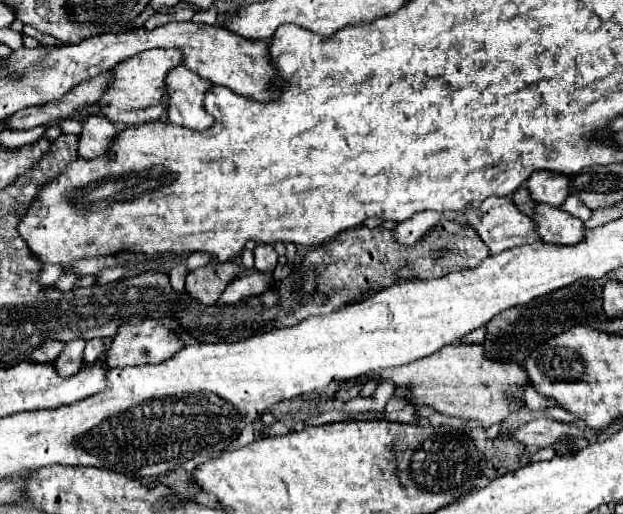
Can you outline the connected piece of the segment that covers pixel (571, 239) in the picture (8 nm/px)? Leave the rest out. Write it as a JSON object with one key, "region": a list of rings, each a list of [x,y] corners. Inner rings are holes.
{"region":[[[537,205],[539,211],[535,211],[533,219],[537,221],[539,227],[539,235],[545,243],[557,243],[557,245],[575,245],[585,237],[585,223],[573,215],[569,215],[563,209],[551,207],[551,205]]]}

